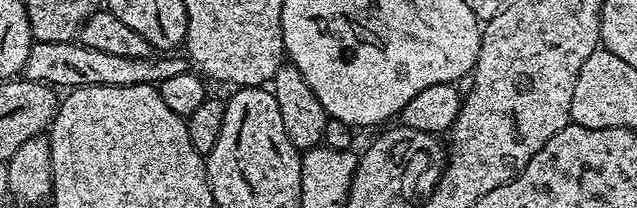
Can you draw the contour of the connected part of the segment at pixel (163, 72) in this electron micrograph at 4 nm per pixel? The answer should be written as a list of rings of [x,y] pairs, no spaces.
[[[78,40],[62,41],[61,43],[35,41],[29,51],[29,57],[25,59],[22,76],[26,80],[41,81],[44,85],[52,87],[64,85],[64,90],[67,91],[78,89],[80,85],[100,85],[101,87],[158,86],[159,82],[169,79],[173,75],[181,75],[188,72],[188,62],[182,56],[180,56],[181,58],[175,56],[179,55],[152,55],[141,59],[129,59],[125,55],[109,55],[109,51],[96,51],[93,47],[85,47]]]

